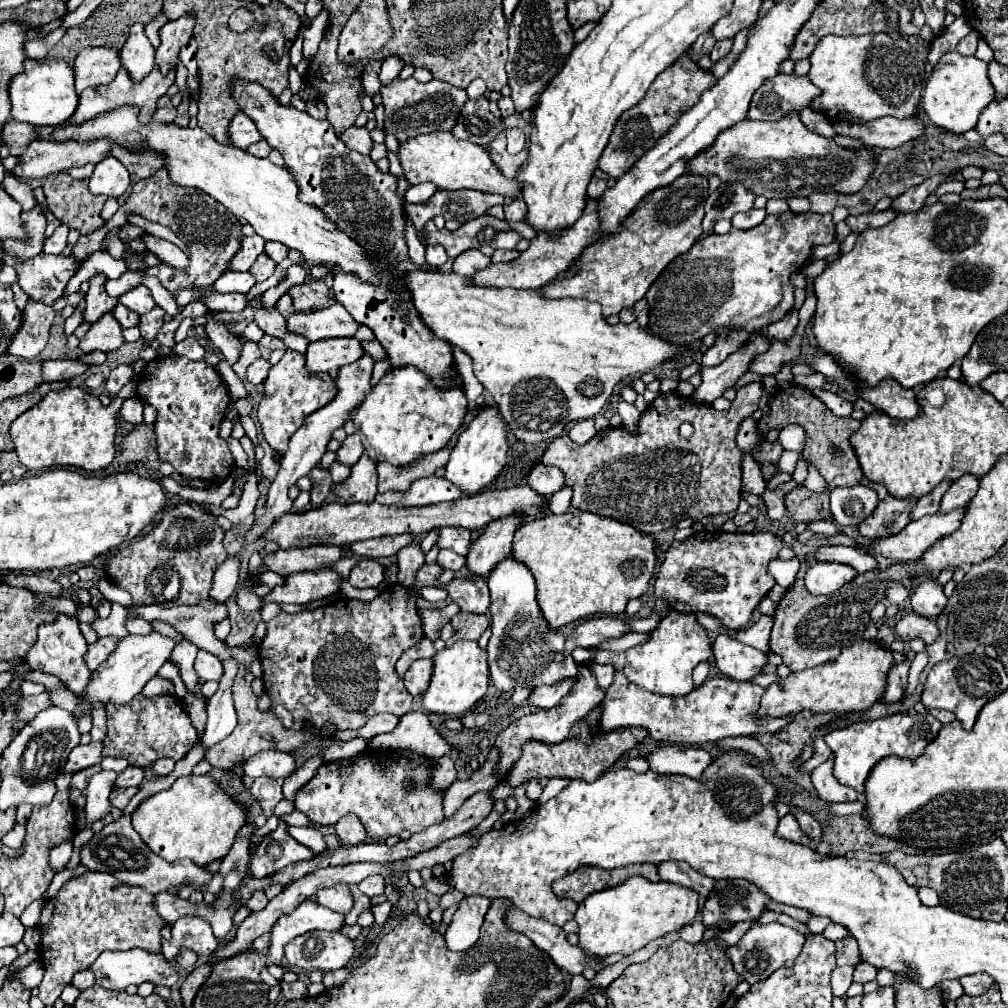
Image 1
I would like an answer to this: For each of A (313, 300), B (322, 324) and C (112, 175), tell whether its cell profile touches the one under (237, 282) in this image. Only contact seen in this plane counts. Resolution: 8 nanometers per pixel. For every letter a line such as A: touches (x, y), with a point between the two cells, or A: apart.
A: apart
B: apart
C: apart

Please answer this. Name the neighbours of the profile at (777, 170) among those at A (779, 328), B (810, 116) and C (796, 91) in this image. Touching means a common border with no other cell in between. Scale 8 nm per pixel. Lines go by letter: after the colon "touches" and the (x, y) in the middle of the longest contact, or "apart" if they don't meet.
A: apart
B: touches (811, 130)
C: touches (772, 120)

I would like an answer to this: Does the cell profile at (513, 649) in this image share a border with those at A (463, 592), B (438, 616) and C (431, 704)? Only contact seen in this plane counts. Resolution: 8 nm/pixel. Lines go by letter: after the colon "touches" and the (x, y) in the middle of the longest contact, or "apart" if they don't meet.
A: touches (489, 595)
B: apart
C: touches (488, 666)

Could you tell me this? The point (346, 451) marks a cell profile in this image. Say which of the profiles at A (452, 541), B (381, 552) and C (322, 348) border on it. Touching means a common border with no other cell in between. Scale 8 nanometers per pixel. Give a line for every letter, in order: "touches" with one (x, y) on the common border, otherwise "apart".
A: apart
B: apart
C: apart

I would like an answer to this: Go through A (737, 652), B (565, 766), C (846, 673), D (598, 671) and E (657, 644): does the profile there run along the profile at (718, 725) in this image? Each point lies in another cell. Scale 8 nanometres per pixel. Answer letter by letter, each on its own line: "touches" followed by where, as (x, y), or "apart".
A: touches (736, 679)
B: touches (616, 729)
C: touches (768, 716)
D: touches (612, 682)
E: touches (650, 690)

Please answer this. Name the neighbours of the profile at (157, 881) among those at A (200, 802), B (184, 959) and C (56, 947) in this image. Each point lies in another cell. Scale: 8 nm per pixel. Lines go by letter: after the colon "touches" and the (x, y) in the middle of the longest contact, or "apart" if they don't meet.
A: touches (157, 854)
B: apart
C: touches (120, 882)

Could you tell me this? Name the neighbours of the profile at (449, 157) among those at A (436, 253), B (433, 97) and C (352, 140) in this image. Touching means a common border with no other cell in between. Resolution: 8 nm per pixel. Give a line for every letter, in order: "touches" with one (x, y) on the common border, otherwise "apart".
A: apart
B: touches (425, 133)
C: apart

